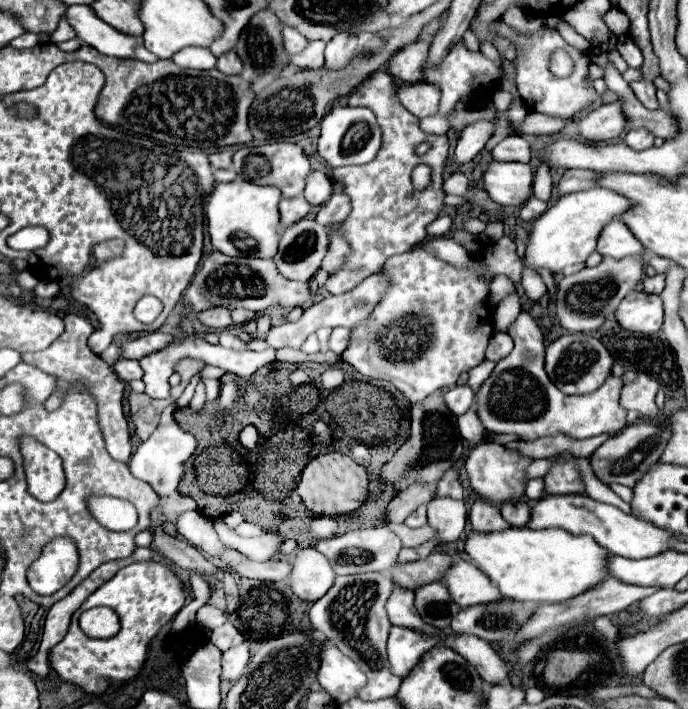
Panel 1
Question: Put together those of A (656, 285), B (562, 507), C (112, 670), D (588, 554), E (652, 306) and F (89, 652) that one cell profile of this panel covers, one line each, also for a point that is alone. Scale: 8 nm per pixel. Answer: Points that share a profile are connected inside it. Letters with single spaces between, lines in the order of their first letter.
A
B
C F
D
E

